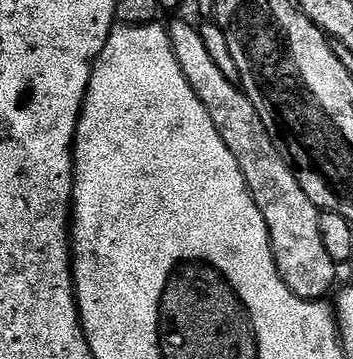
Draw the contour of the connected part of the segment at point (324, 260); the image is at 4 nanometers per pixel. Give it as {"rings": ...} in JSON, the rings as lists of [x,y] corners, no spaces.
{"rings":[[[176,21],[167,27],[167,36],[171,38],[171,52],[177,57],[177,65],[181,65],[181,73],[185,73],[185,81],[189,81],[201,105],[205,105],[217,133],[221,133],[221,141],[225,141],[229,153],[237,157],[237,165],[241,165],[249,193],[257,209],[261,209],[261,217],[265,217],[271,252],[281,281],[285,281],[287,288],[297,297],[326,300],[326,295],[332,294],[337,264],[331,260],[329,253],[325,253],[325,245],[321,245],[319,208],[309,201],[309,197],[305,197],[305,189],[301,189],[297,177],[281,153],[277,153],[277,145],[273,145],[269,129],[265,129],[265,121],[257,117],[253,101],[249,101],[236,80],[225,77],[225,73],[217,69],[198,30],[192,24]]]}

